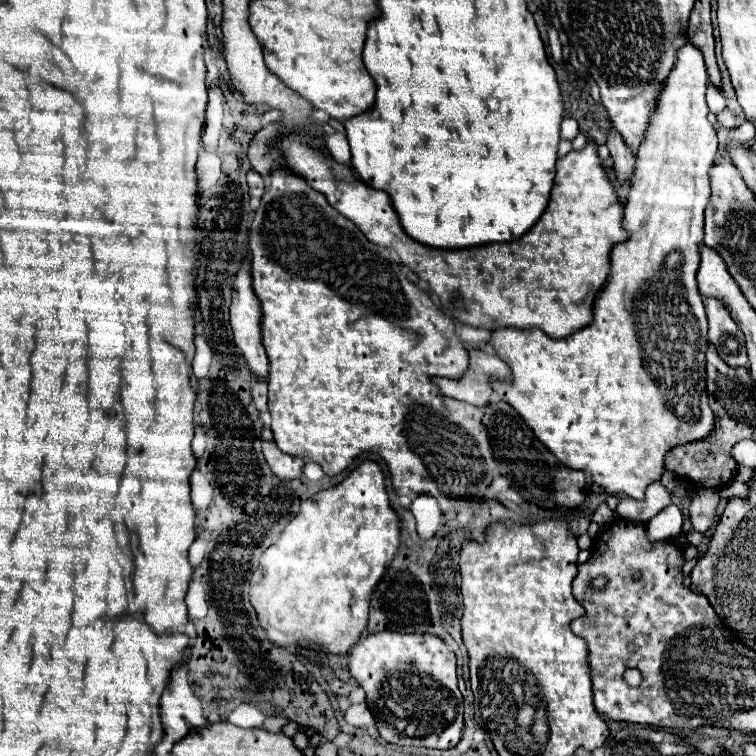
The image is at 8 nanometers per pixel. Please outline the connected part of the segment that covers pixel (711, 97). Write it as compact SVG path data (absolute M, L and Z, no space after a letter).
M713 82L707 84L707 104L709 104L709 110L713 114L717 114L717 112L721 112L725 108L725 98L723 98L721 90Z

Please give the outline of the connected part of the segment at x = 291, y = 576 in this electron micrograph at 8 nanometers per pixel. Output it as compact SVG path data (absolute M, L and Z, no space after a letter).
M367 460L339 486L327 488L305 500L299 514L281 532L279 540L261 554L259 566L249 580L249 596L259 624L267 634L267 640L281 648L309 642L315 650L345 656L347 650L361 638L367 626L371 592L393 560L397 548L399 518L389 506L381 468Z

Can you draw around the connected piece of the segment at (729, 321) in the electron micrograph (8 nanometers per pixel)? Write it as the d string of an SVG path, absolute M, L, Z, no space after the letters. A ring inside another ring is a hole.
M703 296L705 312L709 318L709 342L715 344L717 354L733 368L747 366L747 350L741 328L735 324L723 302Z

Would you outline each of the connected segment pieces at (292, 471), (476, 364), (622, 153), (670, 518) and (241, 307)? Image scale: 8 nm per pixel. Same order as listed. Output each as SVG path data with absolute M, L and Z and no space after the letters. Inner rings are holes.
M263 428L261 440L263 440L265 460L267 460L269 468L275 472L275 476L279 476L281 480L293 480L293 478L299 478L301 476L303 466L305 466L305 460L303 458L297 458L297 456L285 454L285 452L279 452L277 444L273 442L273 434L271 434L269 428Z
M473 348L469 354L469 370L457 382L449 378L435 378L435 386L449 398L461 400L473 406L487 406L491 400L491 382L511 380L509 366L493 354Z
M613 128L607 134L607 148L611 152L613 170L617 174L617 180L627 182L631 178L631 172L633 172L633 166L635 166L633 150L621 140L621 134L617 130L613 130Z
M661 510L651 522L647 522L649 542L669 542L681 532L681 510Z
M247 260L237 272L233 284L233 304L231 304L231 328L235 334L235 344L241 348L249 370L265 378L269 372L269 358L261 342L261 304L251 286L251 268Z

